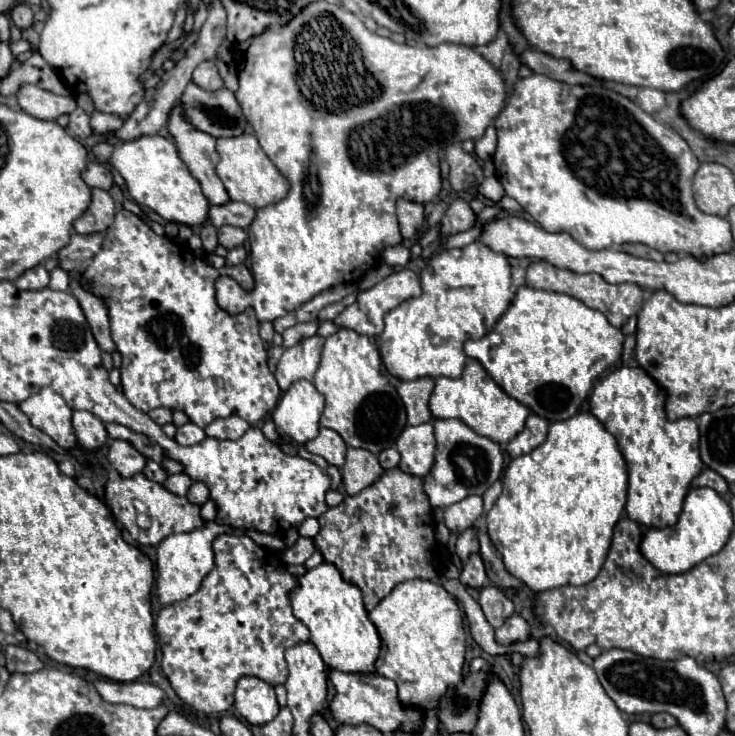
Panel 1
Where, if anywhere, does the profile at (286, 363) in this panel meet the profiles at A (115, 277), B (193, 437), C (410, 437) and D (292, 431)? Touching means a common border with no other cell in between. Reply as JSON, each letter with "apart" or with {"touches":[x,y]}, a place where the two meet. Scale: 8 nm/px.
{"A":{"touches":[277,383]},"B":"apart","C":"apart","D":{"touches":[295,381]}}

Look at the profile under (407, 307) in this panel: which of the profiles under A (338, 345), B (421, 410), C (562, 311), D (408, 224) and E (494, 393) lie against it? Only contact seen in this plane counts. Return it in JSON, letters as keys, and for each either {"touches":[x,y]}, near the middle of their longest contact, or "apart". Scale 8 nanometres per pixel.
{"A":{"touches":[381,357]},"B":{"touches":[419,377]},"C":{"touches":[490,329]},"D":"apart","E":{"touches":[453,377]}}

